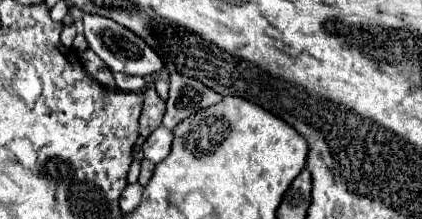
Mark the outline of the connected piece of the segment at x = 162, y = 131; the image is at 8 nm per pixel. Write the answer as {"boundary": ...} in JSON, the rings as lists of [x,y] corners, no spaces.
{"boundary":[[[159,126],[143,144],[143,154],[147,160],[151,162],[161,162],[169,150],[171,150],[171,142],[173,142],[173,132],[167,130],[165,126]]]}

